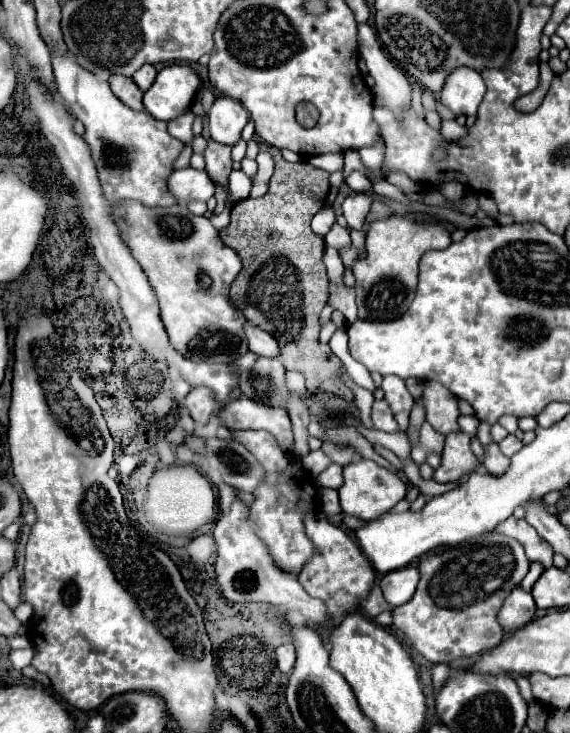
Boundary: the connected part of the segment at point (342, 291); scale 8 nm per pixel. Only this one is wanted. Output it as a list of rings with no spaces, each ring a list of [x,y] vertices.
[[[329,287],[329,301],[333,303],[333,309],[339,309],[347,323],[355,321],[357,319],[357,305],[355,305],[355,291],[349,289],[349,287]]]

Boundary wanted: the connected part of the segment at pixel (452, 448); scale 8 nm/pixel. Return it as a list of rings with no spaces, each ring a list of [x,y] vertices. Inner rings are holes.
[[[449,433],[445,437],[445,451],[443,451],[443,463],[433,473],[433,481],[437,483],[449,483],[465,473],[471,473],[477,467],[477,457],[471,451],[471,437],[467,433]]]

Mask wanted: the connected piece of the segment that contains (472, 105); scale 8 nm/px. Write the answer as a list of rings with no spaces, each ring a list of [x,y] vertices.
[[[459,67],[451,77],[447,77],[439,101],[449,107],[455,115],[477,115],[477,109],[485,97],[485,83],[481,73]]]

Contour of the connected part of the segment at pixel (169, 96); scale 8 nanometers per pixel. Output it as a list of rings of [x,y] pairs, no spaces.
[[[173,63],[157,73],[155,83],[143,97],[143,105],[155,119],[171,121],[191,109],[199,89],[201,79],[191,67]]]

